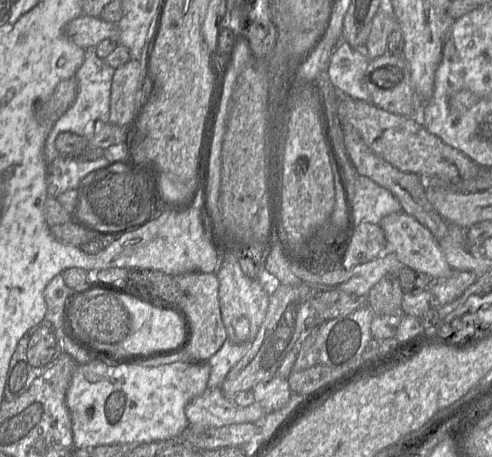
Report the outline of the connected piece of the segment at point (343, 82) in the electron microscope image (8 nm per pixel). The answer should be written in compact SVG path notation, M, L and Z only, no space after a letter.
M342 39L328 62L329 80L337 92L354 99L371 102L370 95L363 85L368 63L366 56Z

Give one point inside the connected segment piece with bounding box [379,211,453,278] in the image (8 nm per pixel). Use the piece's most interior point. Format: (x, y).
(414, 245)

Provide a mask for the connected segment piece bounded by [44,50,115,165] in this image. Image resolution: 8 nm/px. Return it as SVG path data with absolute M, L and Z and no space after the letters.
M86 50L85 59L75 74L78 86L76 99L55 122L46 137L44 158L47 165L59 157L56 139L61 133L72 132L79 136L88 137L93 135L96 121L101 121L104 124L110 122L110 94L114 72L115 69L106 64L104 59L100 59L94 50Z

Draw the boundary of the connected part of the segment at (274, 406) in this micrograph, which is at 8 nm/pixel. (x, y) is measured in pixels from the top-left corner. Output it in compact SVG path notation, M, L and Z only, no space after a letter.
M277 374L270 380L257 384L252 392L254 402L259 404L267 414L283 408L291 397L287 379Z

